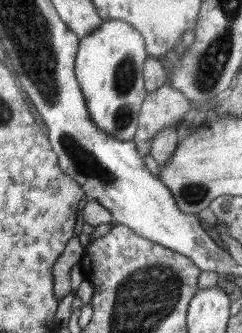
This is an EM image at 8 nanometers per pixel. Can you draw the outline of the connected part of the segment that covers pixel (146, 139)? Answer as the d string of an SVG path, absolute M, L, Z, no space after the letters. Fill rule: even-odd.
M168 82L145 93L133 140L142 158L151 152L153 135L163 127L179 128L190 109L188 98Z

